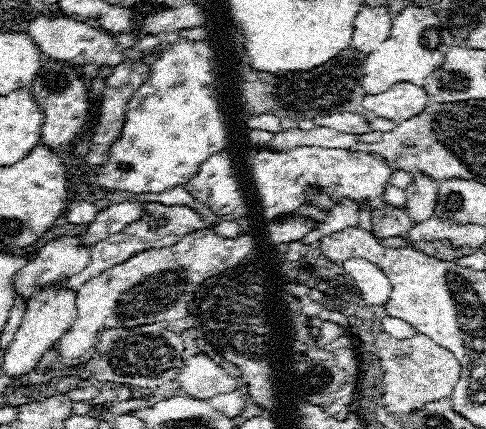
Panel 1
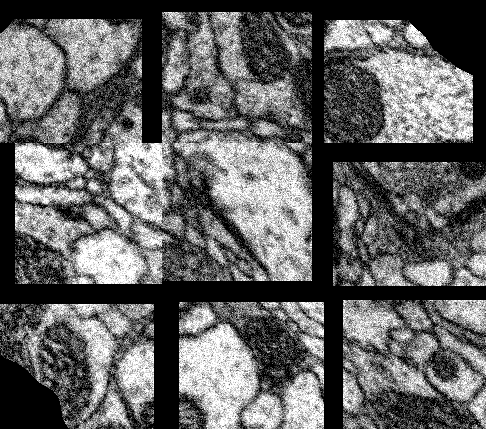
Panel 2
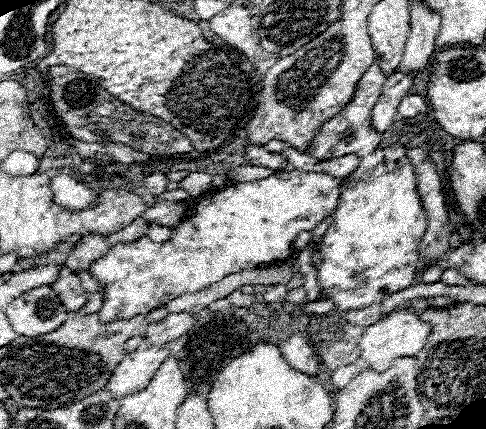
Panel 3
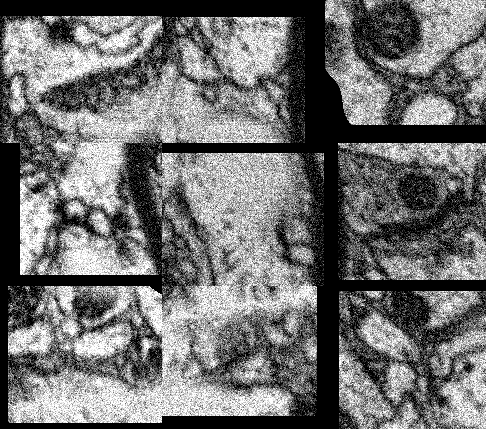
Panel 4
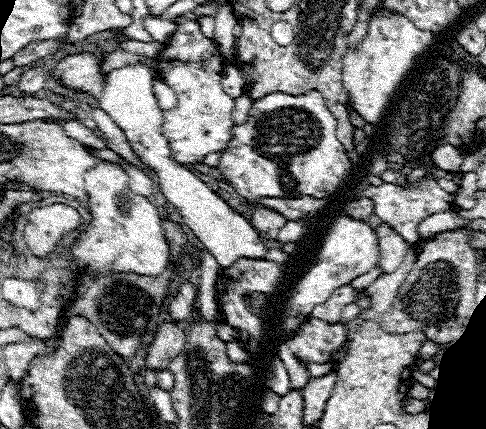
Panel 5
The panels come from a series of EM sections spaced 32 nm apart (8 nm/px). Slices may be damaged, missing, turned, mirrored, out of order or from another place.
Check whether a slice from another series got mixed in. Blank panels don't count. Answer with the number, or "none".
5

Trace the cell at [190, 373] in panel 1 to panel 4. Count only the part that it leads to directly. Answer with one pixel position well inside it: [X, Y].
[35, 339]

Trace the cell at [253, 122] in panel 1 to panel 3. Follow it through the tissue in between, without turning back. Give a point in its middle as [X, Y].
[236, 297]

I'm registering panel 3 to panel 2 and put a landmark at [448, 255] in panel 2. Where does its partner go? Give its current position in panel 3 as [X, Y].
[60, 167]

